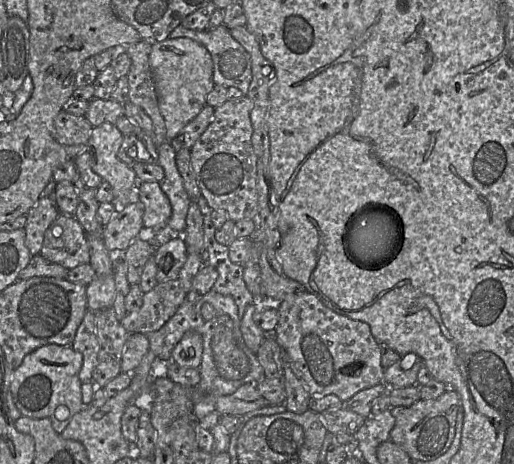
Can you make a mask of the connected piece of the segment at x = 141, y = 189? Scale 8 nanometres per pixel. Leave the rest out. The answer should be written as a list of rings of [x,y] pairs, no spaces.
[[[139,182],[136,199],[143,205],[143,232],[169,230],[168,222],[172,214],[168,197],[158,182]]]

